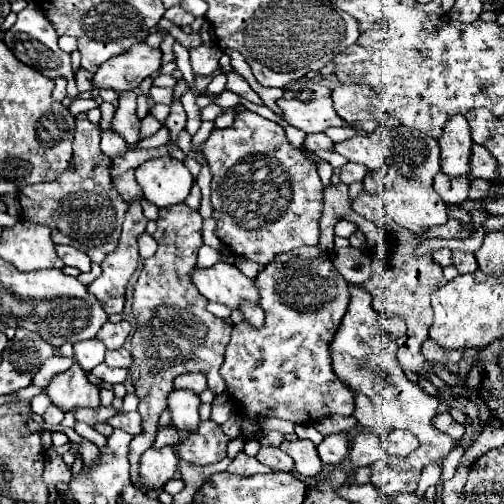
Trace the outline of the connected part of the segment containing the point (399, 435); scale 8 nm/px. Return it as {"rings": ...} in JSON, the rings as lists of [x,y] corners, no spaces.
{"rings":[[[396,429],[392,433],[388,433],[388,437],[384,439],[384,445],[388,449],[390,455],[410,455],[420,443],[418,443],[418,437],[410,431],[404,431],[404,429]]]}

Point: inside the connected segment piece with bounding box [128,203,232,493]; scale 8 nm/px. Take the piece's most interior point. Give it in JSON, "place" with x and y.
{"place":[175,335]}

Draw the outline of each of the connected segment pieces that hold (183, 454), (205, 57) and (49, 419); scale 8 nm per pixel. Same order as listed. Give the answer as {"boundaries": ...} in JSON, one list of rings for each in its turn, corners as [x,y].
{"boundaries":[[[[202,423],[196,433],[190,433],[180,443],[180,459],[188,461],[194,467],[204,467],[218,463],[226,457],[226,445],[230,439],[224,435],[220,425],[216,423]]],[[[198,45],[190,49],[190,65],[196,75],[210,75],[218,69],[223,52],[218,45]]],[[[50,405],[42,417],[44,417],[44,421],[46,421],[48,425],[58,425],[58,423],[62,423],[62,419],[64,419],[64,411],[58,409],[56,405]]]]}

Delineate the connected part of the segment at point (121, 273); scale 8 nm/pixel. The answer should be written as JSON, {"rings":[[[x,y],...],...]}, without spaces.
{"rings":[[[142,197],[134,199],[130,203],[130,209],[124,217],[124,229],[122,229],[122,235],[120,235],[120,243],[116,245],[116,249],[102,261],[102,275],[88,285],[88,291],[98,299],[98,303],[102,305],[102,309],[106,313],[122,313],[124,309],[124,301],[126,301],[126,285],[128,285],[128,279],[132,277],[132,273],[136,271],[138,267],[138,237],[144,233],[146,229],[146,217],[142,215]]]}

